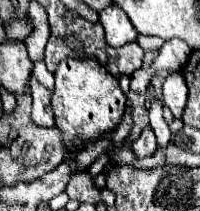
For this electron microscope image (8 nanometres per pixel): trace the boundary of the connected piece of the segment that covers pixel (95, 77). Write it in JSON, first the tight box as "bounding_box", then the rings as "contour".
{"bounding_box":[52,57,126,149],"contour":[[[94,57],[64,59],[56,73],[56,87],[52,95],[52,111],[58,129],[70,149],[82,149],[84,143],[98,139],[102,133],[116,129],[126,109],[126,95],[122,93],[118,79],[110,75]]]}

